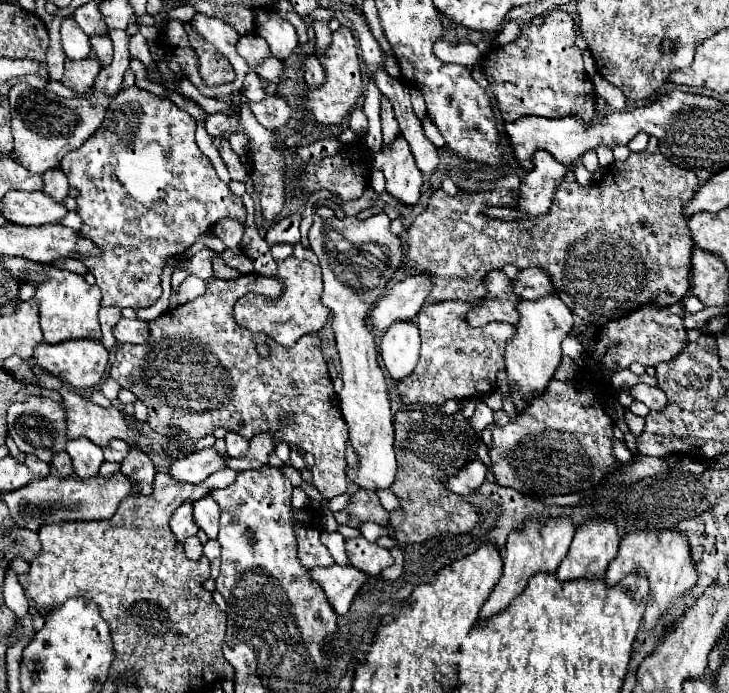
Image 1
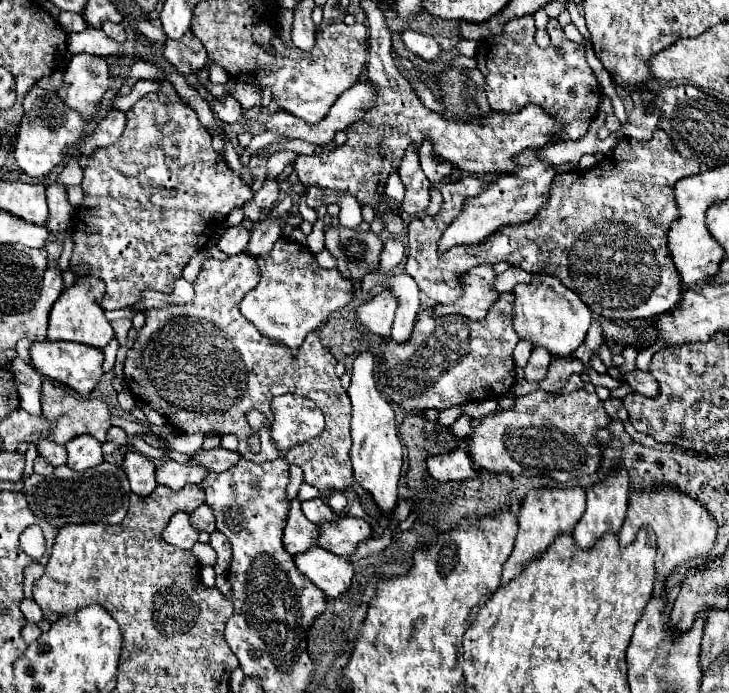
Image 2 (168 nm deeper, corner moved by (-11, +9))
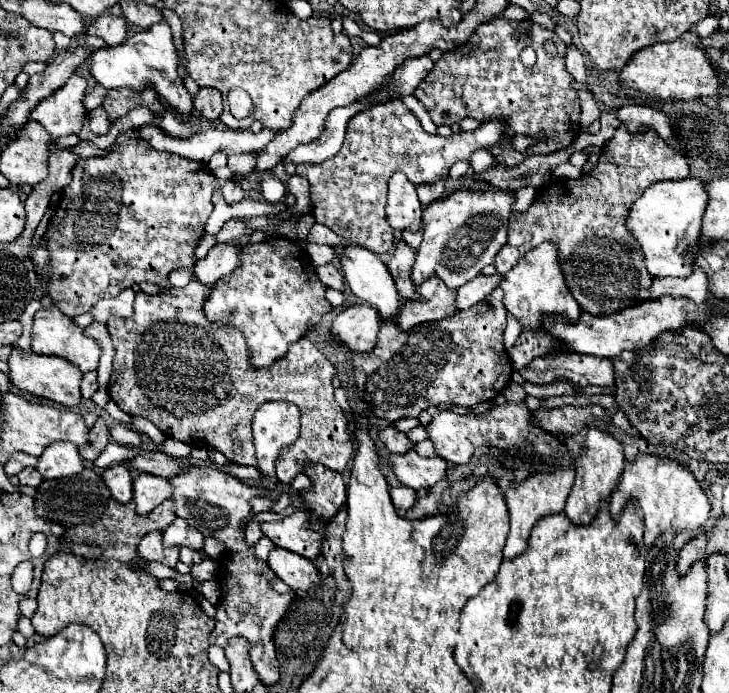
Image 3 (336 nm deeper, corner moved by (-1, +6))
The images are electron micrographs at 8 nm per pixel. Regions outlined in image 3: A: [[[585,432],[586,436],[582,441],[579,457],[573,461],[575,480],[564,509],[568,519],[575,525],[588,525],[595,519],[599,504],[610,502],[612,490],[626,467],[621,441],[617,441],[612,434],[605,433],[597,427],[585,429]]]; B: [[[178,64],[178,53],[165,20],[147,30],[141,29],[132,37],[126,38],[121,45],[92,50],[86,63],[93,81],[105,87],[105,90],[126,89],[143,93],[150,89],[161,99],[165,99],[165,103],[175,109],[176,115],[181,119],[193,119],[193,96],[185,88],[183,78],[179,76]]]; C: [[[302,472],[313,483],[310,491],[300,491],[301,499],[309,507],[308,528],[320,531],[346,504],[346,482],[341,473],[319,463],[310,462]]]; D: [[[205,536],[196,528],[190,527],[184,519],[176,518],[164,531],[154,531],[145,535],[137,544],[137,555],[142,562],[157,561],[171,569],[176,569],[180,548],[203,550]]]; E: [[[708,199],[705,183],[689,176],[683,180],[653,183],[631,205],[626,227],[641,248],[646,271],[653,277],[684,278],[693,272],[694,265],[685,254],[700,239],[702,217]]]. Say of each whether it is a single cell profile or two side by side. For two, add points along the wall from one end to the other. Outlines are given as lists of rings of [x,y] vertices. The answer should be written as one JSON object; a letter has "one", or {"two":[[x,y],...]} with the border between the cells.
{"A":"one","B":"one","C":"one","D":{"two":[[162,532],[162,543],[166,547],[174,545],[178,549]]},"E":"one"}

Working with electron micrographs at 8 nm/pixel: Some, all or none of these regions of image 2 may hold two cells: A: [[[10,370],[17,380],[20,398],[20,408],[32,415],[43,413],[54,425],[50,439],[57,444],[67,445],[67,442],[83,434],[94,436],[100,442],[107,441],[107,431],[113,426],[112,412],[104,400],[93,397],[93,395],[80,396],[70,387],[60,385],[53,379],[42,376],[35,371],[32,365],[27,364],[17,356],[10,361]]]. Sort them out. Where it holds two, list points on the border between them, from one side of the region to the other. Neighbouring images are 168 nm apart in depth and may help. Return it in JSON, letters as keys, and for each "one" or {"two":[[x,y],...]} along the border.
{"A":{"two":[[42,376],[39,395],[42,412]]}}

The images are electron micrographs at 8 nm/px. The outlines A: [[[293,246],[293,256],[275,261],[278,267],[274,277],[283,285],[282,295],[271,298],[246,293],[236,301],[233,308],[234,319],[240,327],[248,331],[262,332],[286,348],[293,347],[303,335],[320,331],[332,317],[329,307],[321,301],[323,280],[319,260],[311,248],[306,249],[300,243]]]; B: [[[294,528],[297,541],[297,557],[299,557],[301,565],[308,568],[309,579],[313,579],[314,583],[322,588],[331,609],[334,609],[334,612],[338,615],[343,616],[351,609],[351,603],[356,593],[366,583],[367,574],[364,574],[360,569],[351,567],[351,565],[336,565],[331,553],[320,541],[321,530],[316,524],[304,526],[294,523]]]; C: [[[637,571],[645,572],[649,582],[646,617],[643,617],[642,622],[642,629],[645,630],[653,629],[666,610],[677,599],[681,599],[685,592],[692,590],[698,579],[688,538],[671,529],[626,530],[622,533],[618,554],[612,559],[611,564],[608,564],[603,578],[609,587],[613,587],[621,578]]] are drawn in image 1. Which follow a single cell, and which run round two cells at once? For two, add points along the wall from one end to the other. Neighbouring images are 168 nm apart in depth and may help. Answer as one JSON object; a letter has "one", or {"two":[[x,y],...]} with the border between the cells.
{"A":{"two":[[292,256],[297,259],[308,260],[318,266]]},"B":{"two":[[335,564],[313,567],[308,570]]},"C":"one"}

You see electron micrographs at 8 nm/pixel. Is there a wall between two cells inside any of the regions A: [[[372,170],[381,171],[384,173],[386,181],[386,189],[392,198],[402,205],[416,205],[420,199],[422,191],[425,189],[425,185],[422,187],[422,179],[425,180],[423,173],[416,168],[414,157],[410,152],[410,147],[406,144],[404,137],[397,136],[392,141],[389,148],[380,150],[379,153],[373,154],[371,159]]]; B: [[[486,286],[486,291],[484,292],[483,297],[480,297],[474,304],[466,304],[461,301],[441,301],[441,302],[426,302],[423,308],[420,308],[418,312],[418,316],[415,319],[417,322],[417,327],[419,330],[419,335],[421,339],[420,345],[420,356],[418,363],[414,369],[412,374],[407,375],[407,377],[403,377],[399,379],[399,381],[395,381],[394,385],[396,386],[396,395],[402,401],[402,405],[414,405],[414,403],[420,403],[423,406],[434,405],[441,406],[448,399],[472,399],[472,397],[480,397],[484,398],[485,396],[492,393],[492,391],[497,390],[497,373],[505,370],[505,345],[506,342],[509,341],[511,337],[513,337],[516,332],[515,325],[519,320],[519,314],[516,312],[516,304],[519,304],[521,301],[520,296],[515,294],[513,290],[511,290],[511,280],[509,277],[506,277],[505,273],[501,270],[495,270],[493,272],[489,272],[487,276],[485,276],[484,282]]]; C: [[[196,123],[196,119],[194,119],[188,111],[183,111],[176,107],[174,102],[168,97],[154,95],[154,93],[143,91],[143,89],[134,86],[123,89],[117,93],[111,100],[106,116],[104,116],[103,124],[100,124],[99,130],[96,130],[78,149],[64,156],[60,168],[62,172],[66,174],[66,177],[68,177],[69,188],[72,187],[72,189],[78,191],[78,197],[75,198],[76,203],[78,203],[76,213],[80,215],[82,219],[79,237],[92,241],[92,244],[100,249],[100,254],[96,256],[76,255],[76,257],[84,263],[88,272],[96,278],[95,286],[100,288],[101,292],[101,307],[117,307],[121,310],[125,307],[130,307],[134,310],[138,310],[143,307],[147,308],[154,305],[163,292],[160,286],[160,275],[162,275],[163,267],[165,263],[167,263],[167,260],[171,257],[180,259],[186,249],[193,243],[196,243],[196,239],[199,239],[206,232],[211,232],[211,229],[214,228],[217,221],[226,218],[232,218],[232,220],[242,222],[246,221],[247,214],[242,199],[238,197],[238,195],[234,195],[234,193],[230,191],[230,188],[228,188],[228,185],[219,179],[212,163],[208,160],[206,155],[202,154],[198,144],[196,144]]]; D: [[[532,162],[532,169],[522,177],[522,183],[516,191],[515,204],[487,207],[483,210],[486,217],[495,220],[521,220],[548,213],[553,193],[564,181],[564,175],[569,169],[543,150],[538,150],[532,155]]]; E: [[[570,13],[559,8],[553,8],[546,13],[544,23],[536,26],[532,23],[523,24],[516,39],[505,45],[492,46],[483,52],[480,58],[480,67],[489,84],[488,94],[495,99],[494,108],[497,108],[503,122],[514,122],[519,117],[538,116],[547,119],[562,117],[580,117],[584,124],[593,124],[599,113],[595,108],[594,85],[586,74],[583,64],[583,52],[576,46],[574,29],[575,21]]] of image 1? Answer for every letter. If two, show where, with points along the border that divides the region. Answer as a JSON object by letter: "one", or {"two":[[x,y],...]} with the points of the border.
{"A":"one","B":{"two":[[474,305],[463,317],[469,325],[477,327],[493,320],[504,320],[514,325]]},"C":"one","D":"one","E":"one"}

